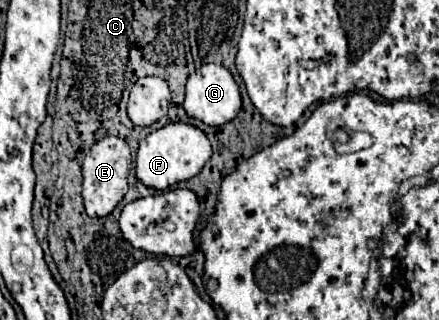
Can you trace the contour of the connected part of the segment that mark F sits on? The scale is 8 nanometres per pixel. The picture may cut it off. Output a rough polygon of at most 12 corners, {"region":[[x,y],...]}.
{"region":[[165,124],[139,142],[137,178],[165,190],[213,154],[205,132]]}

